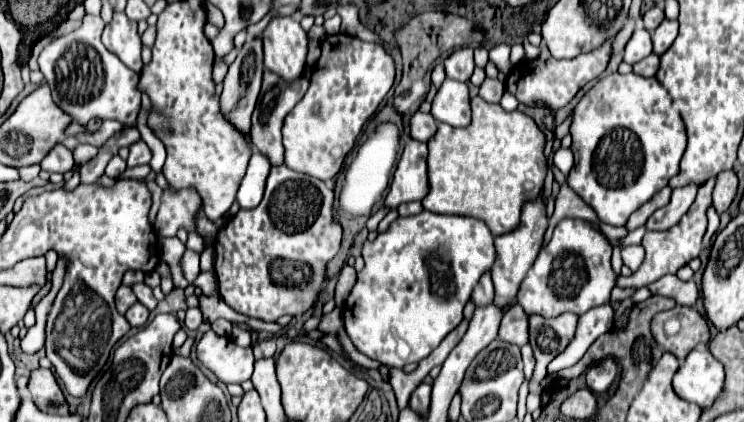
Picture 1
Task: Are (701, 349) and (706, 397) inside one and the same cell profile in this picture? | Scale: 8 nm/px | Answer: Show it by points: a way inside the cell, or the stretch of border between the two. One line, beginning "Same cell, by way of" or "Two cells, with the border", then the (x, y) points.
Same cell, by way of (700, 375)

